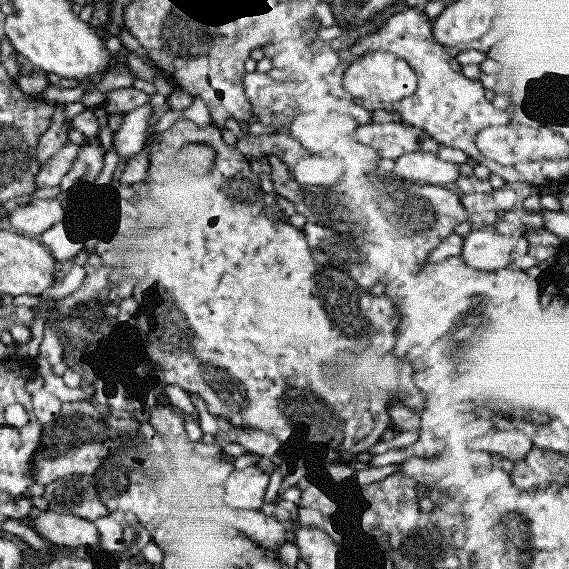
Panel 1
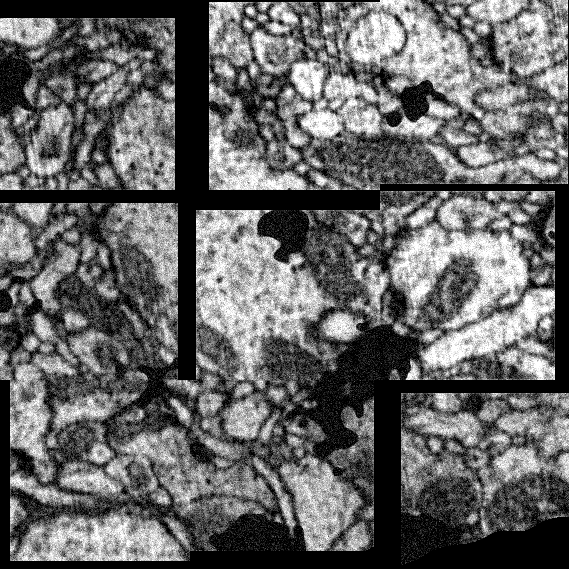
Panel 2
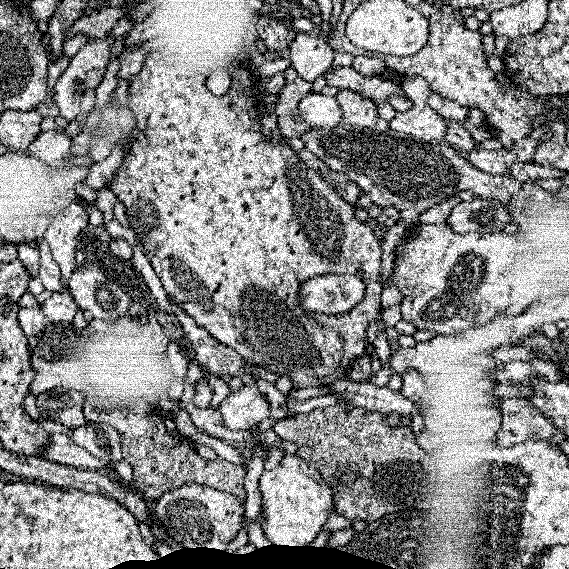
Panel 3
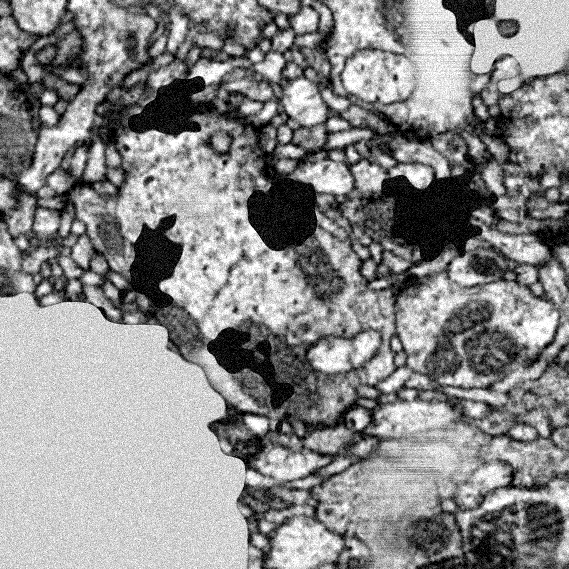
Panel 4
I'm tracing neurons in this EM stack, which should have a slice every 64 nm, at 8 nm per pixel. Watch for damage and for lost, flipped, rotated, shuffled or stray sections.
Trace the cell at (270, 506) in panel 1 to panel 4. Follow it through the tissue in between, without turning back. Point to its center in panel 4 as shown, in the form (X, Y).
(304, 544)

